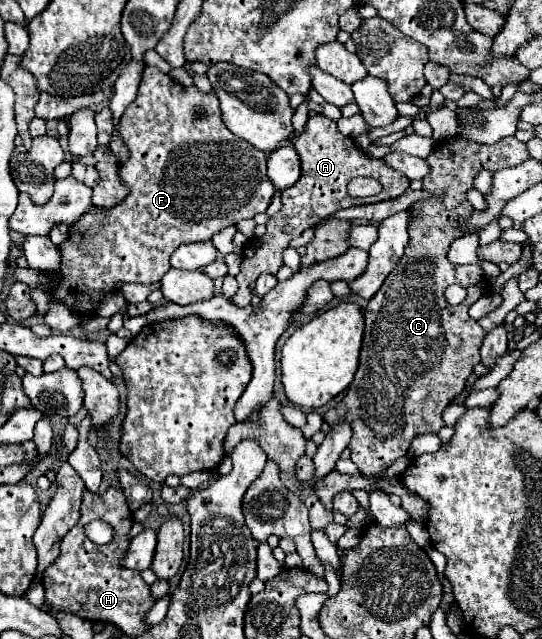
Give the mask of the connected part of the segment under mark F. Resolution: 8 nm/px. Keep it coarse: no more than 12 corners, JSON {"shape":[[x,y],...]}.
{"shape":[[144,67],[128,195],[58,245],[36,315],[92,317],[182,243],[266,211],[266,155],[214,93]]}

